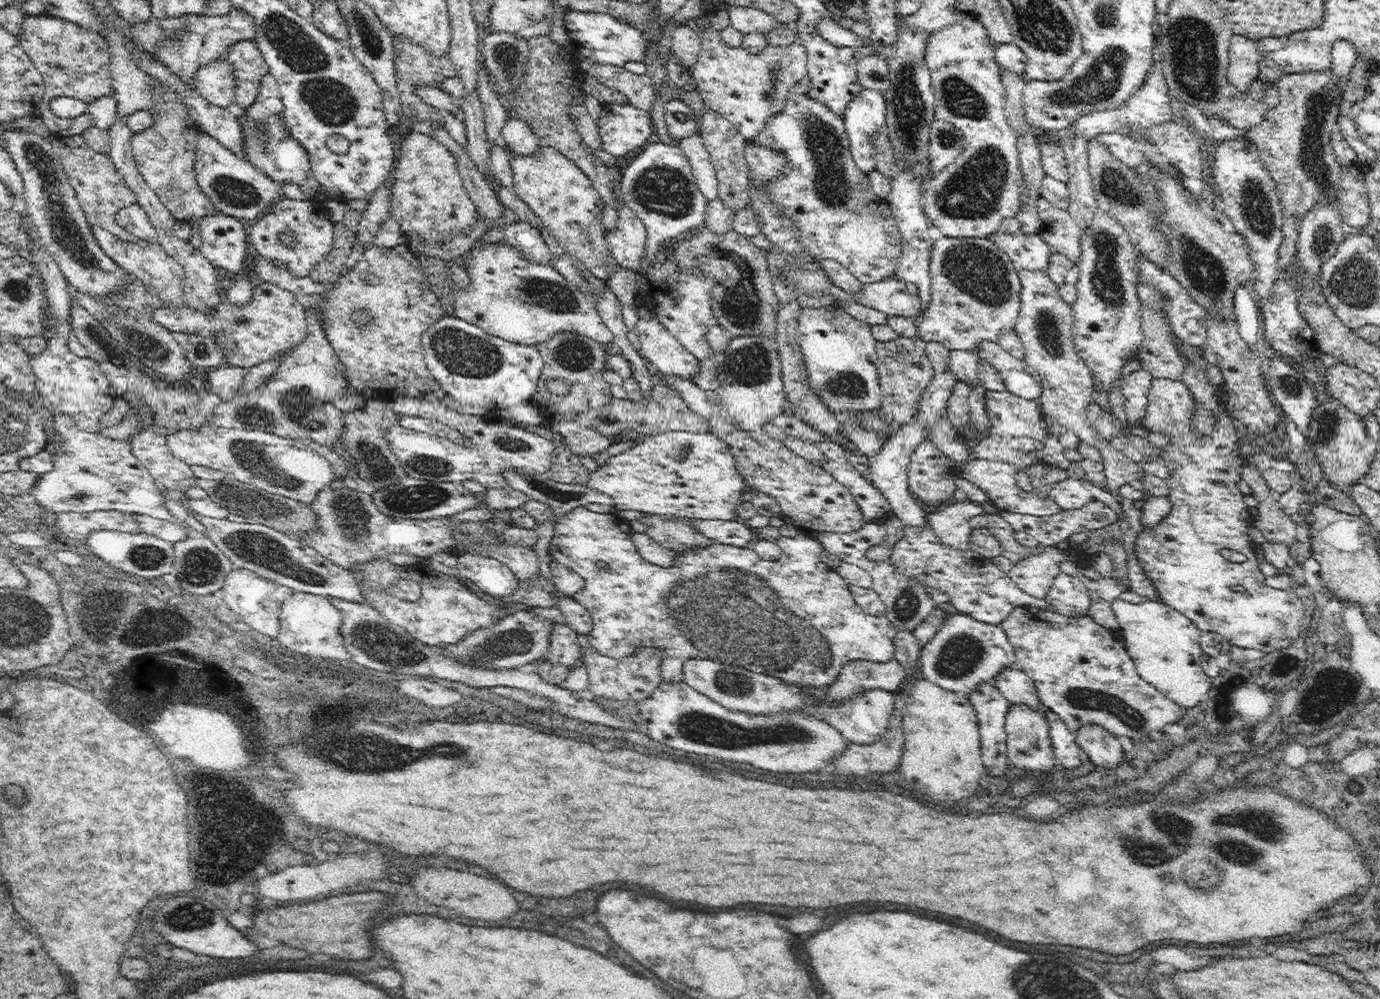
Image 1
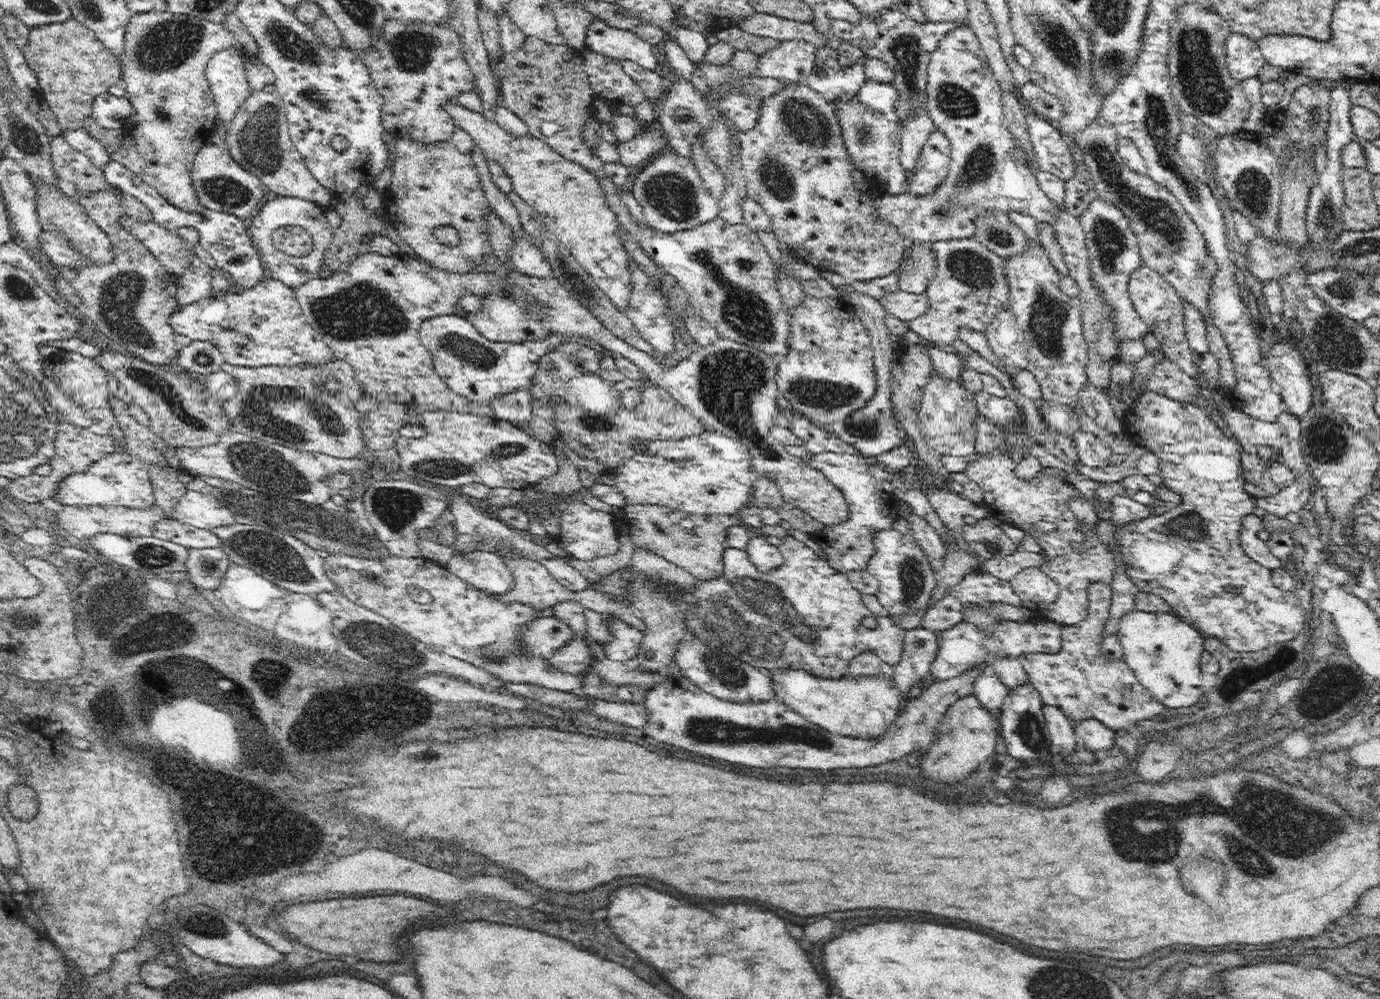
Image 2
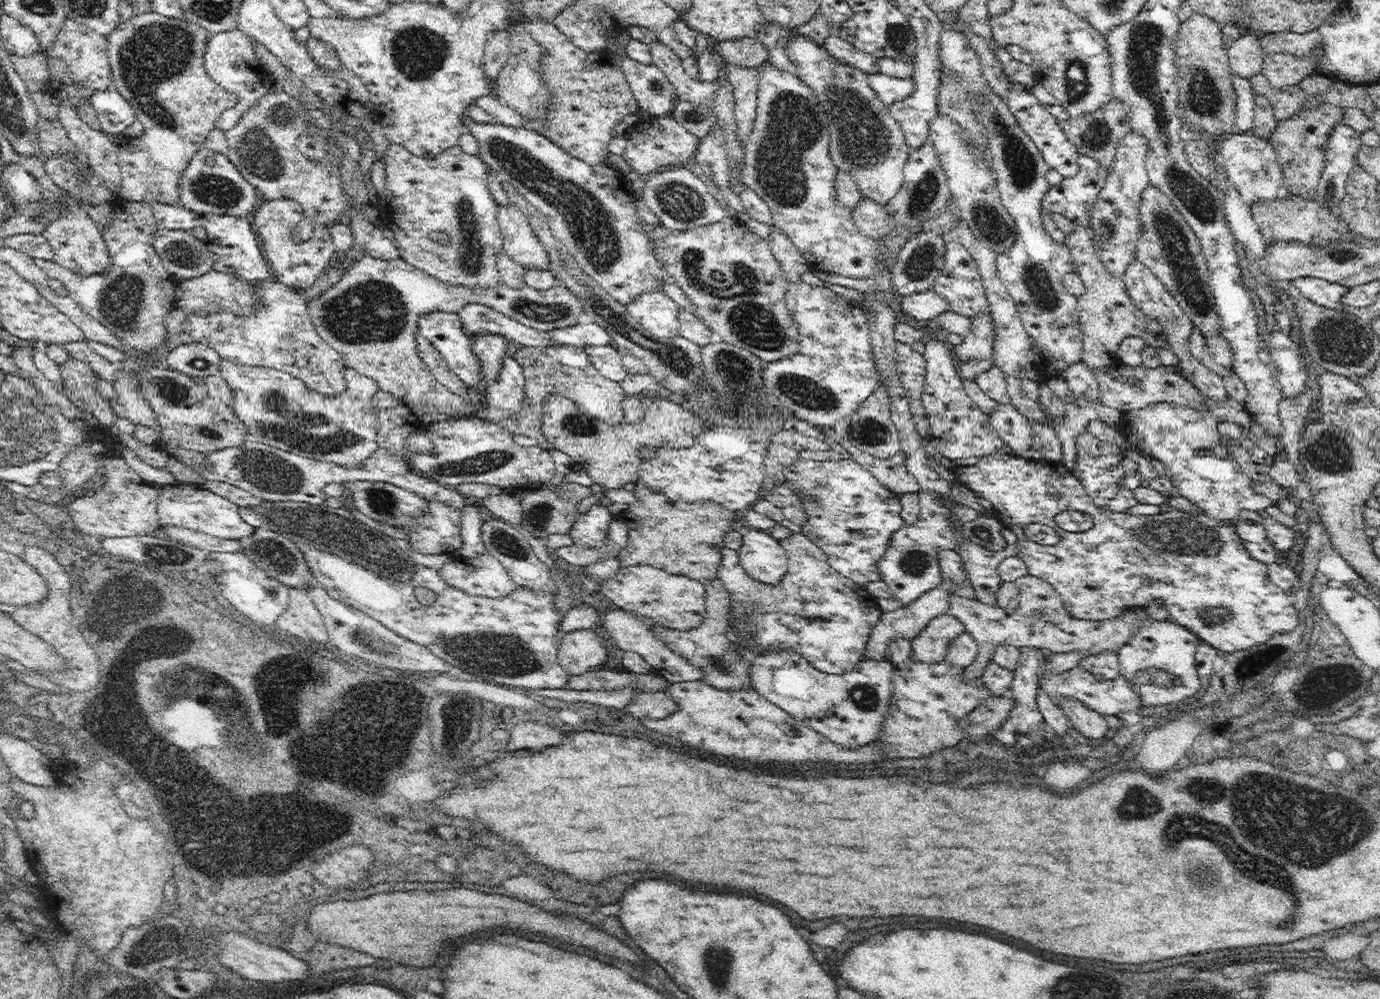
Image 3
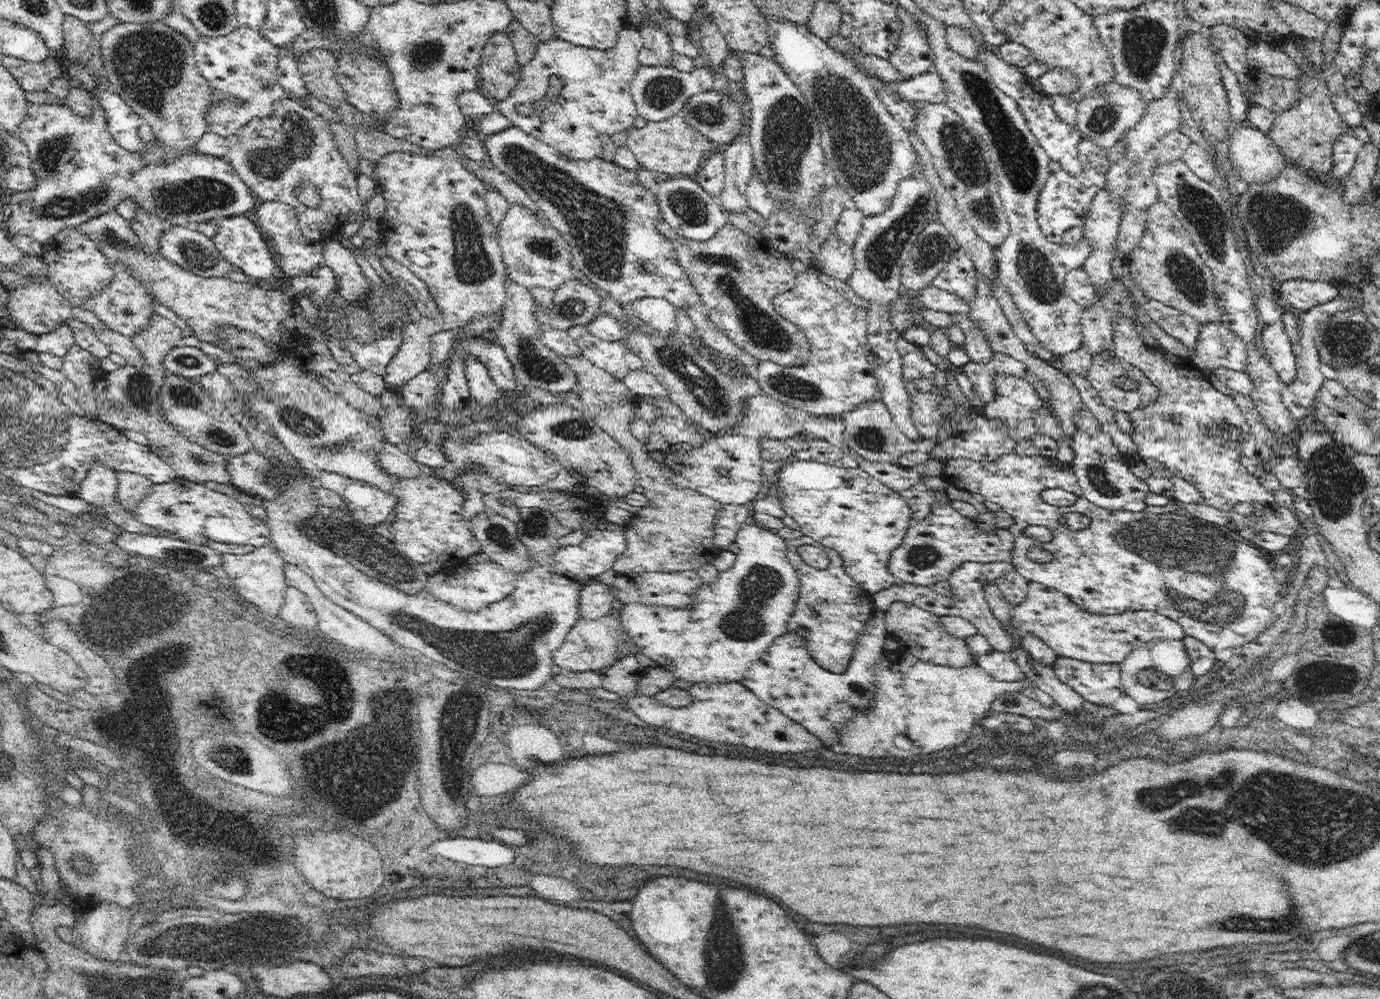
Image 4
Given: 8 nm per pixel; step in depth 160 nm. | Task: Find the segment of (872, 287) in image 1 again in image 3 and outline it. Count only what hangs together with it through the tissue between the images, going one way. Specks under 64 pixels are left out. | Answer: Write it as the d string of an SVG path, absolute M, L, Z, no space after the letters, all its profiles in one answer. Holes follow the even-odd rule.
M934 288L904 297L902 302L902 311L918 320L929 321L950 310L950 301Z

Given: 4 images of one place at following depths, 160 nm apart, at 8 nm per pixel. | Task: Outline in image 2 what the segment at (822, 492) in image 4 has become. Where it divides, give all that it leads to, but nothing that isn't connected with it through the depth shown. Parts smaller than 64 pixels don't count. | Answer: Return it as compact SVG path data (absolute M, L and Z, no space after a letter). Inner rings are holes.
M824 451L819 455L812 455L806 459L806 463L822 474L822 477L826 477L826 481L830 482L838 493L842 493L848 509L848 518L844 522L822 523L818 530L808 533L808 537L820 545L826 562L839 573L849 575L867 572L869 562L876 552L873 538L883 530L894 528L900 500L886 492L882 484L868 472L868 459L861 453L849 455Z

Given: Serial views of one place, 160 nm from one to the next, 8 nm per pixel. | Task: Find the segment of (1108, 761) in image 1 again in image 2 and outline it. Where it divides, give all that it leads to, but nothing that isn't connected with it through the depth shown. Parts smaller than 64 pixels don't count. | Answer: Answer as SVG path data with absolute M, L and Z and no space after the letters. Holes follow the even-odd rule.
M1080 718L1073 722L1075 736L1091 750L1106 750L1114 744L1115 729L1111 729L1095 718Z

